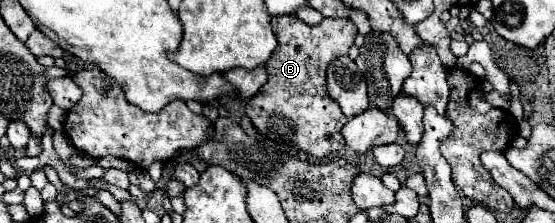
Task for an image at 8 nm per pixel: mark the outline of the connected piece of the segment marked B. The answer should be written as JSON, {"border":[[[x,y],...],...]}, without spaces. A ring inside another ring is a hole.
{"border":[[[272,17],[272,29],[278,39],[278,47],[272,57],[266,61],[268,81],[262,89],[246,103],[246,115],[250,117],[254,129],[272,141],[292,143],[294,149],[304,151],[316,159],[324,159],[332,153],[344,149],[342,127],[348,121],[340,111],[338,103],[330,99],[326,91],[326,67],[332,59],[340,55],[348,55],[348,49],[354,43],[354,23],[350,19],[322,19],[318,25],[306,25],[298,17]]]}

